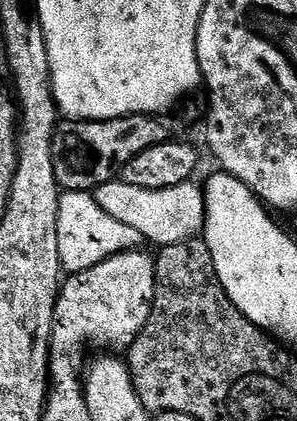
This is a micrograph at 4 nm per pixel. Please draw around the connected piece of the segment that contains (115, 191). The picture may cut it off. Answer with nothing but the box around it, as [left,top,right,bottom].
[95,179,205,247]

